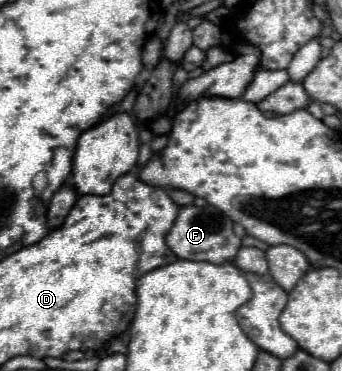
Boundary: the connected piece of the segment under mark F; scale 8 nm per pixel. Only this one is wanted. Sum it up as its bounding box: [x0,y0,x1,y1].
[166,204,240,264]

